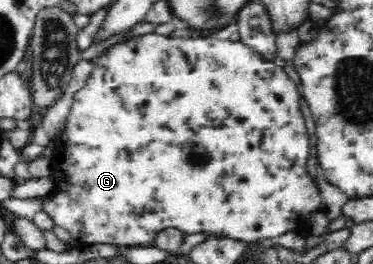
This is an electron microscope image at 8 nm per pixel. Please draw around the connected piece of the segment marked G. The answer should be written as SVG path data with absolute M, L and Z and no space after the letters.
M147 33L114 44L96 58L85 87L74 95L66 125L55 140L58 147L54 159L57 163L57 187L51 193L50 199L39 198L42 210L54 220L55 226L65 228L73 236L75 244L79 245L151 247L155 236L163 229L171 227L186 234L210 232L213 236L231 237L249 243L265 238L277 239L288 231L297 231L307 226L312 212L320 211L321 208L319 187L307 170L310 139L305 127L305 118L299 109L300 96L297 84L287 75L284 67L267 61L241 40L219 39L213 34L174 38Z

